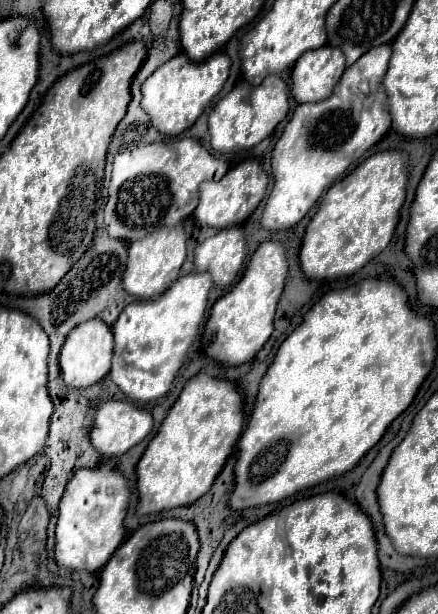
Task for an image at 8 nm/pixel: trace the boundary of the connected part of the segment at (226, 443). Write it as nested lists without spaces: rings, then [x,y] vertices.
[[[197,373],[193,379],[187,381],[185,389],[181,391],[175,405],[169,409],[159,433],[147,445],[141,461],[137,463],[137,489],[139,489],[139,505],[137,513],[155,513],[165,511],[181,505],[191,505],[199,497],[203,497],[219,471],[223,469],[227,457],[231,455],[241,431],[243,431],[243,397],[237,385],[223,377],[211,377],[207,373]]]

